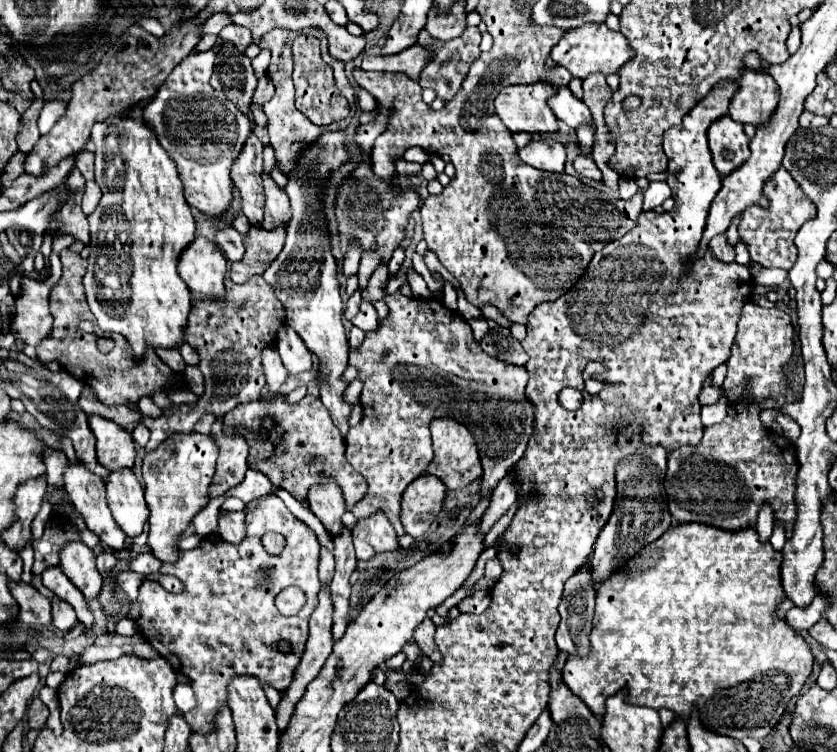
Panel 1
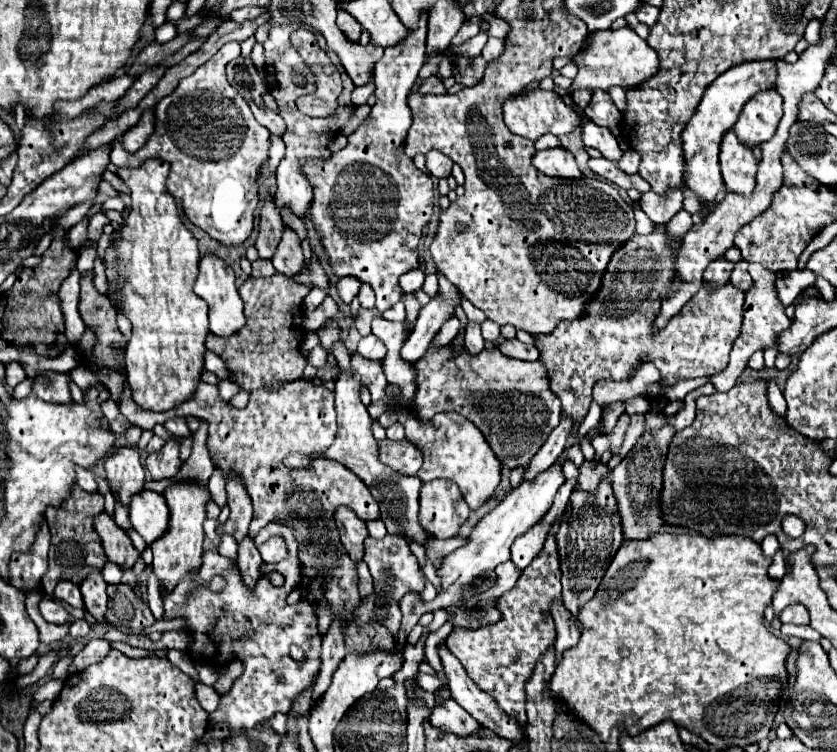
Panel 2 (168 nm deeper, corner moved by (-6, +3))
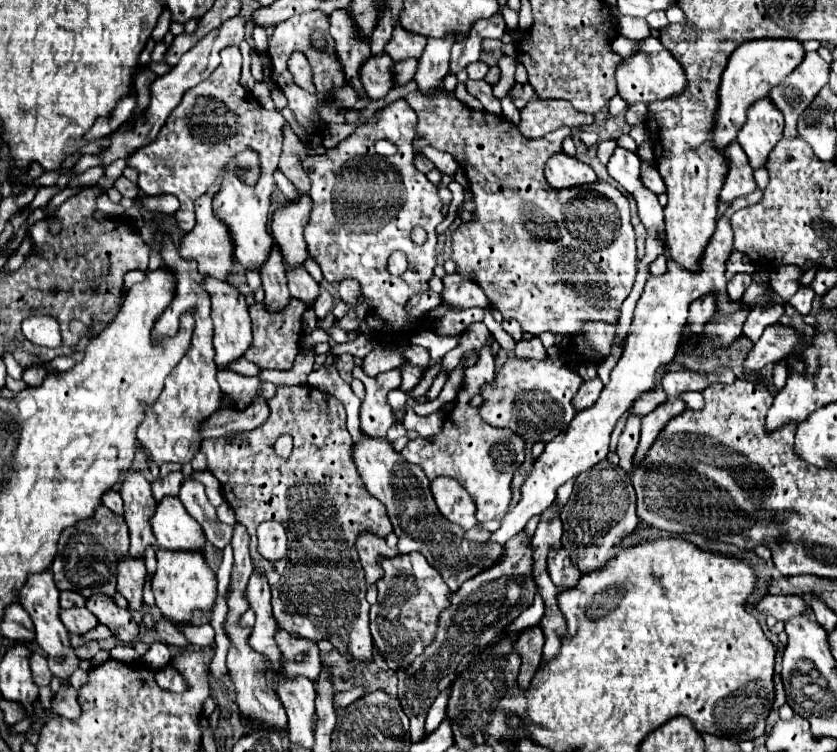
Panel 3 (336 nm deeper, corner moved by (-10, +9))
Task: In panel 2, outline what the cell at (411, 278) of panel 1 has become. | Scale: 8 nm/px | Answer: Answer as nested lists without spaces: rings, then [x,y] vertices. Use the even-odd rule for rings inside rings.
[[[435,273],[426,275],[422,290],[429,295],[431,299],[435,298],[438,294],[438,278]]]

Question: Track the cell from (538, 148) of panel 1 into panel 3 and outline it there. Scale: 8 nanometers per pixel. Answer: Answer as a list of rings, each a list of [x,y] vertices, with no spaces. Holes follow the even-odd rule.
[[[560,152],[546,162],[546,180],[556,190],[580,188],[584,184],[596,182],[596,174],[588,164]]]

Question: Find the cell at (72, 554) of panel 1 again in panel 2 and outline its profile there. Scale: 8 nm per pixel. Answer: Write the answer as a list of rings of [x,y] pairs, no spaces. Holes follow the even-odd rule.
[[[92,572],[88,576],[88,580],[84,580],[80,584],[80,592],[84,598],[84,606],[86,610],[98,618],[98,622],[104,622],[104,612],[106,612],[106,604],[108,604],[108,596],[106,596],[106,582],[102,578],[100,572]]]

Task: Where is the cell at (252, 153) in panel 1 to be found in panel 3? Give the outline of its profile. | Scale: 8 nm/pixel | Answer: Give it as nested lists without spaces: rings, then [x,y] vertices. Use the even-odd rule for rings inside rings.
[[[278,246],[272,248],[270,258],[260,270],[262,288],[264,288],[264,306],[266,310],[282,310],[286,302],[290,302],[290,292],[286,286],[286,270],[282,264],[282,254]]]

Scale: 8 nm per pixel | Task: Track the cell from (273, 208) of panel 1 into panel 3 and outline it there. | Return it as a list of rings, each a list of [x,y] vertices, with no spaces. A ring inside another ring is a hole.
[[[304,266],[286,270],[286,276],[288,276],[290,294],[292,294],[294,298],[302,298],[302,302],[306,302],[306,308],[312,308],[314,302],[316,302],[318,296],[320,296],[320,286],[318,286],[318,282],[306,272]]]

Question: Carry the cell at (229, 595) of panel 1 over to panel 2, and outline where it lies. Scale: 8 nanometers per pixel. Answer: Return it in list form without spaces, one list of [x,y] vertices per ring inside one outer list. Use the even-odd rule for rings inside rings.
[[[274,520],[258,532],[256,546],[264,544],[270,536],[276,534],[284,536],[290,548],[290,556],[286,560],[270,564],[270,570],[278,570],[284,574],[286,584],[282,588],[274,588],[264,578],[260,578],[254,588],[246,588],[236,562],[220,556],[216,550],[208,550],[202,554],[202,566],[198,568],[198,572],[194,572],[194,576],[186,576],[186,580],[182,580],[182,584],[178,584],[178,588],[174,588],[170,596],[162,596],[164,620],[180,618],[186,622],[186,654],[194,662],[204,662],[216,670],[236,660],[244,664],[244,670],[234,680],[230,692],[220,698],[218,710],[210,714],[212,724],[228,722],[230,736],[242,734],[244,728],[268,720],[274,712],[286,714],[290,710],[290,702],[310,686],[320,668],[322,636],[318,630],[316,606],[310,604],[310,600],[302,600],[302,606],[286,604],[286,596],[302,588],[302,568],[298,564],[298,540],[294,536],[294,530]],[[214,574],[222,574],[228,582],[222,592],[210,592],[206,586],[196,584],[208,582]],[[290,644],[302,646],[302,650],[306,652],[304,662],[296,662],[290,658]]]

